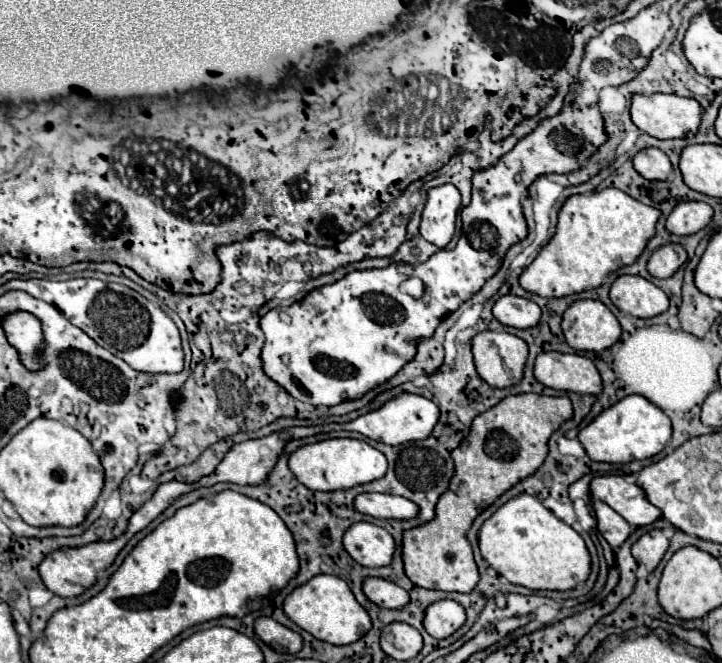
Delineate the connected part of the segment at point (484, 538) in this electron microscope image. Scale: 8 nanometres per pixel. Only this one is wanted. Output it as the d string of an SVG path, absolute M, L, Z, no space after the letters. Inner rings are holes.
M521 494L505 502L483 522L479 534L481 556L511 584L531 590L571 590L583 584L591 570L591 558L583 538L535 496Z

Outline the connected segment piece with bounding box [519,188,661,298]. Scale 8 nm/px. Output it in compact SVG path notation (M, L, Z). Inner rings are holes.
M617 188L569 196L559 210L553 238L523 270L519 284L527 292L547 298L561 298L597 288L607 274L633 264L639 258L647 240L655 234L659 216L661 212L657 208L639 202Z

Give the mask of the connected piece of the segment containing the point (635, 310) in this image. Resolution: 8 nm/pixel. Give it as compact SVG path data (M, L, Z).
M633 274L619 276L609 290L611 302L637 318L651 318L669 308L667 294L649 280Z

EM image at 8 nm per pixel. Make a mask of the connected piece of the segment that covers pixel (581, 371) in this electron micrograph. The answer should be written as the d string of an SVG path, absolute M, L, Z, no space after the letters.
M541 352L535 358L535 378L553 388L577 394L599 394L601 378L595 364L581 354Z

